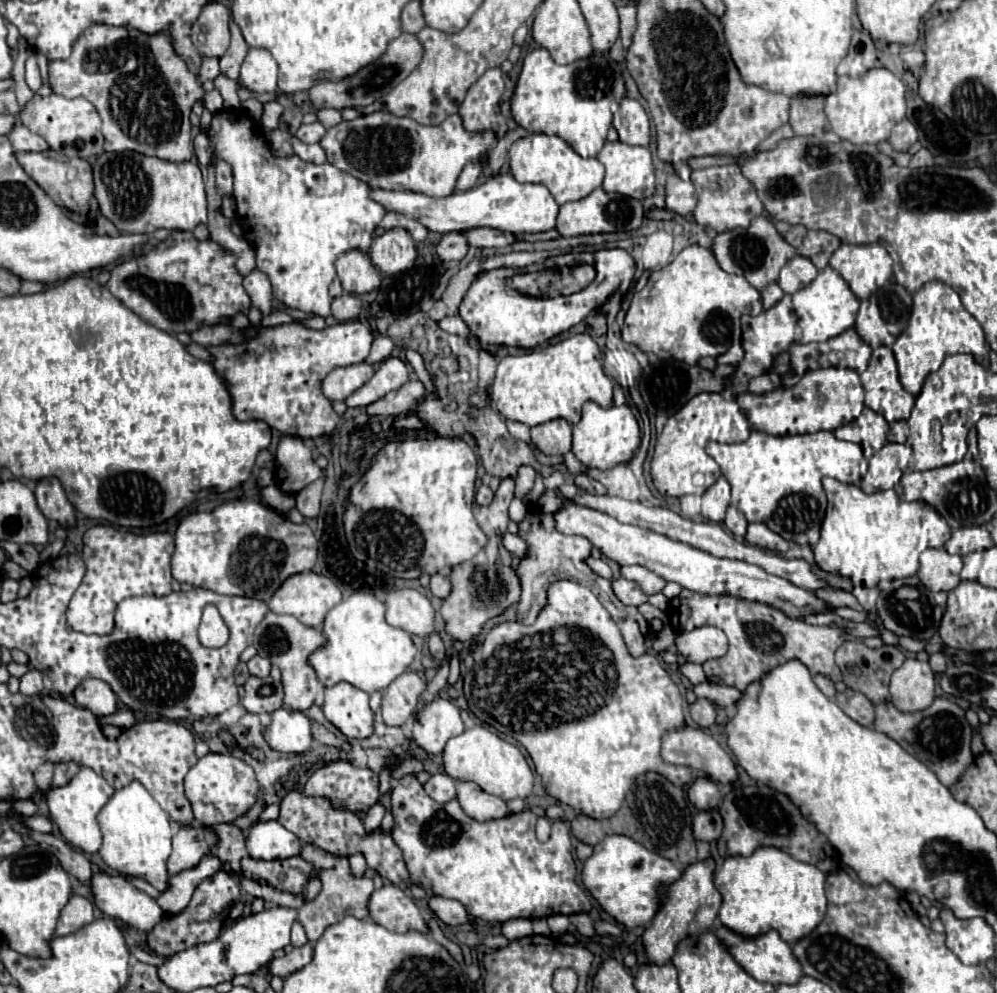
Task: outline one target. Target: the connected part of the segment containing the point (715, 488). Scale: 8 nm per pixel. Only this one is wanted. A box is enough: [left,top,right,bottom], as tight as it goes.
[702,477,730,523]

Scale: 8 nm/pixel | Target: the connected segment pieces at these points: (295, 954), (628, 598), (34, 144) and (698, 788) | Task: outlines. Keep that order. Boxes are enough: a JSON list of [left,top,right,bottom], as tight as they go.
[[268,943,312,977],[612,577,648,607],[8,125,48,153],[688,779,720,809]]

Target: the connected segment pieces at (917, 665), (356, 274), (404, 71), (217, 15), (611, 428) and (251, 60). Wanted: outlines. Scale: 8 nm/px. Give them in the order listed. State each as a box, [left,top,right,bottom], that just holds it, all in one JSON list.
[[890,657,936,711],[336,251,380,295],[310,33,424,109],[194,3,230,57],[572,401,640,471],[240,49,278,93]]

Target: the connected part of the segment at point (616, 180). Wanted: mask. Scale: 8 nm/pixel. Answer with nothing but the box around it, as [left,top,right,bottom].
[596,141,654,199]

